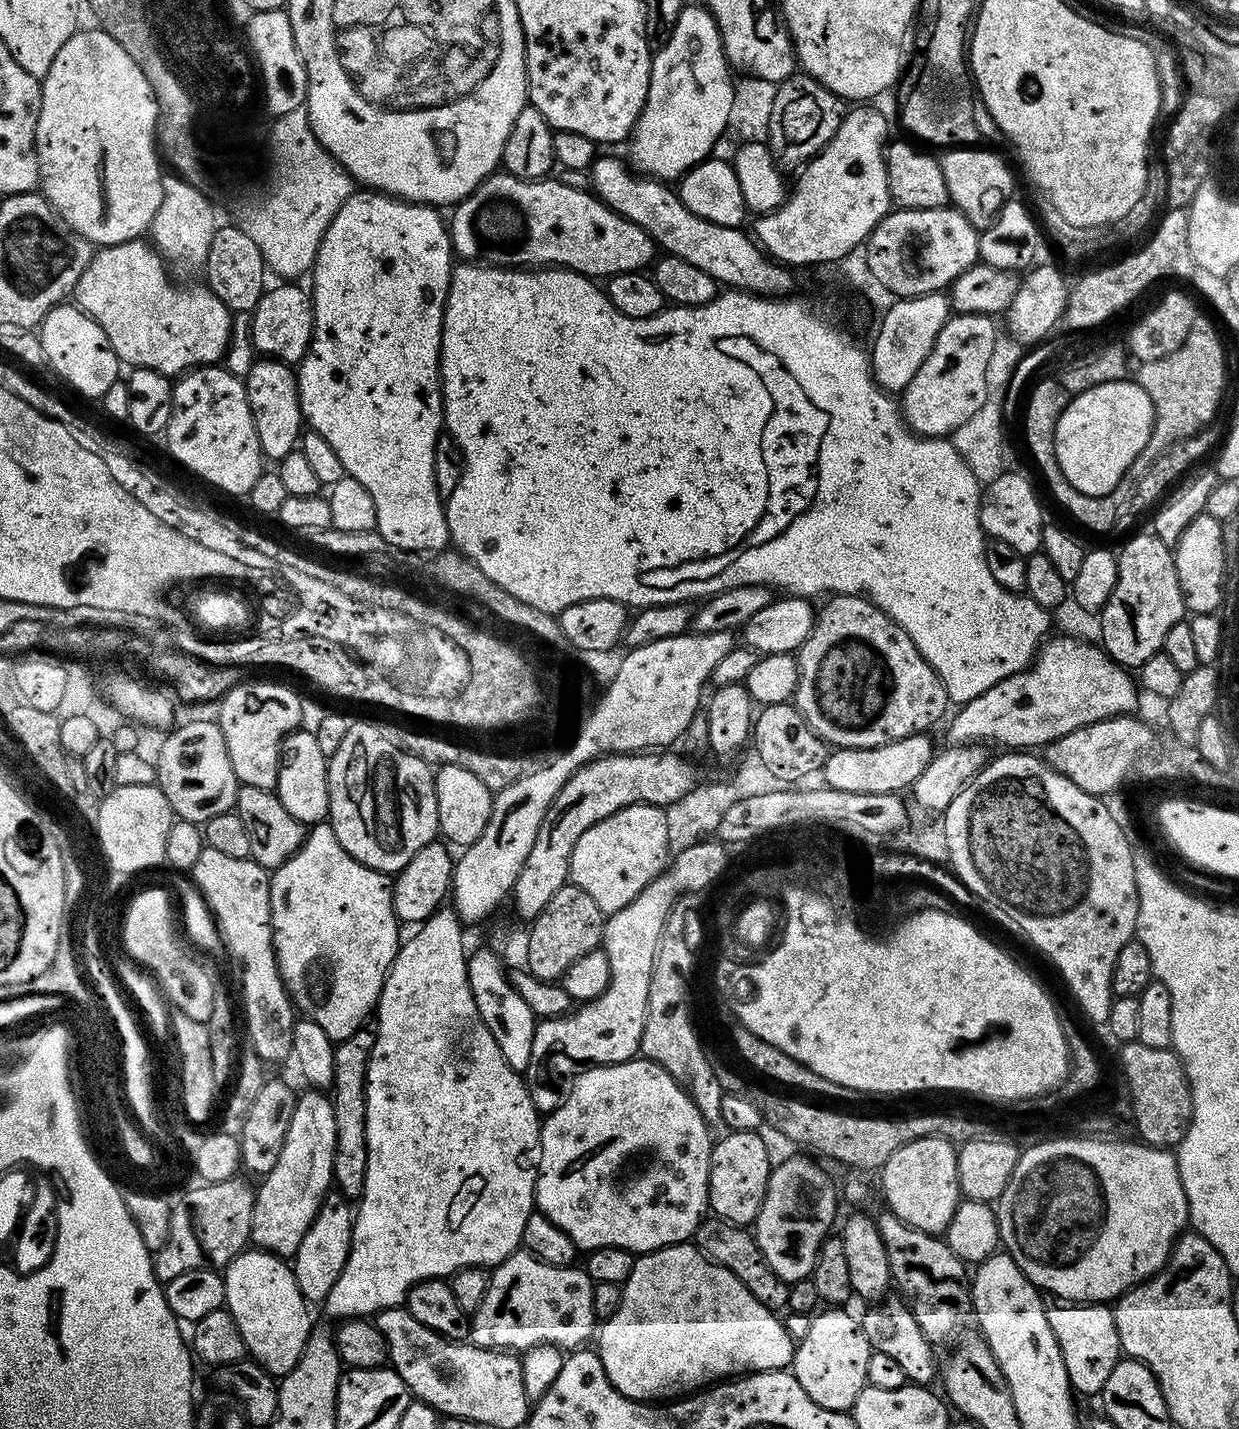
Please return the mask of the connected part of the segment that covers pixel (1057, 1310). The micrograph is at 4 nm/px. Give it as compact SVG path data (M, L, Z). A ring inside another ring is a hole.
M1058 1296L1045 1303L1044 1313L1046 1322L1050 1322L1050 1330L1054 1330L1054 1338L1058 1338L1062 1362L1066 1362L1066 1374L1073 1389L1081 1397L1099 1397L1106 1380L1122 1359L1112 1308L1104 1302L1073 1302Z

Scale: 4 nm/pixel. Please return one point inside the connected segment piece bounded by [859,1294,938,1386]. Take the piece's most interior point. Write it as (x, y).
(890, 1327)

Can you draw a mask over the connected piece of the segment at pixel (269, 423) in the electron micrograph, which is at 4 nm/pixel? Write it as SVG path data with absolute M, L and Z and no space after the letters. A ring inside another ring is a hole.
M271 358L257 359L248 376L243 377L254 418L254 430L258 430L260 451L272 462L278 462L286 458L286 454L297 451L306 424L300 409L300 387L296 385L296 378L297 373L289 365Z

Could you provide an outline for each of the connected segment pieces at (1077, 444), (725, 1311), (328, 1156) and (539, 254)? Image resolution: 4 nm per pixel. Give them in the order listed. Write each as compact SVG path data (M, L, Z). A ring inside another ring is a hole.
M1125 378L1077 392L1069 399L1056 427L1056 461L1062 474L1082 494L1104 496L1118 486L1130 462L1151 438L1154 402L1131 379Z
M692 1242L671 1244L668 1248L660 1248L656 1252L645 1252L637 1259L634 1270L630 1270L630 1278L622 1286L618 1314L614 1314L614 1318L605 1320L599 1325L598 1340L599 1336L598 1355L602 1366L606 1370L606 1378L610 1378L610 1382L623 1396L628 1396L631 1400L645 1402L664 1402L669 1398L679 1397L689 1390L703 1389L713 1382L723 1381L725 1378L739 1378L753 1372L787 1369L792 1363L792 1353L794 1351L794 1341L785 1330L783 1319L775 1311L764 1306L735 1274L708 1259Z
M306 1090L296 1097L294 1114L290 1114L290 1126L286 1126L286 1142L282 1142L282 1154L278 1154L278 1162L274 1162L274 1170L270 1170L259 1181L255 1189L254 1218L252 1219L251 1243L257 1249L272 1252L281 1258L296 1255L298 1246L302 1246L302 1238L306 1238L306 1230L310 1230L310 1222L318 1214L320 1204L333 1187L332 1167L336 1153L334 1138L334 1106L331 1095L320 1090Z
M500 170L490 175L479 184L476 189L468 195L465 200L455 205L456 212L450 216L450 235L452 237L452 246L457 257L465 261L472 262L479 258L488 266L555 266L558 268L569 268L572 272L581 272L589 278L607 278L617 276L623 272L639 272L647 269L657 259L658 245L652 236L634 222L626 219L622 214L618 214L609 204L605 204L599 196L591 191L575 188L569 184L563 184L558 178L545 178L542 180L520 180L516 176L511 176L509 172Z

